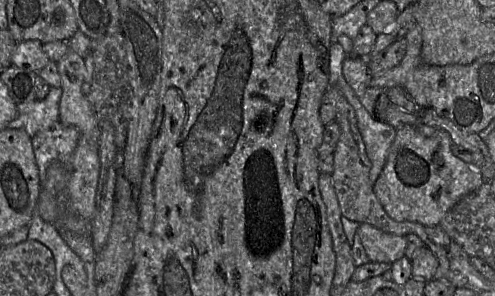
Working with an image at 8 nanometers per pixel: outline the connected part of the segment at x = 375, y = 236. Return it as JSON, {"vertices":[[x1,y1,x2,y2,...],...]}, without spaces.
{"vertices":[[365,223,359,224,357,233,371,262,392,264,405,256,405,236,389,234]]}

